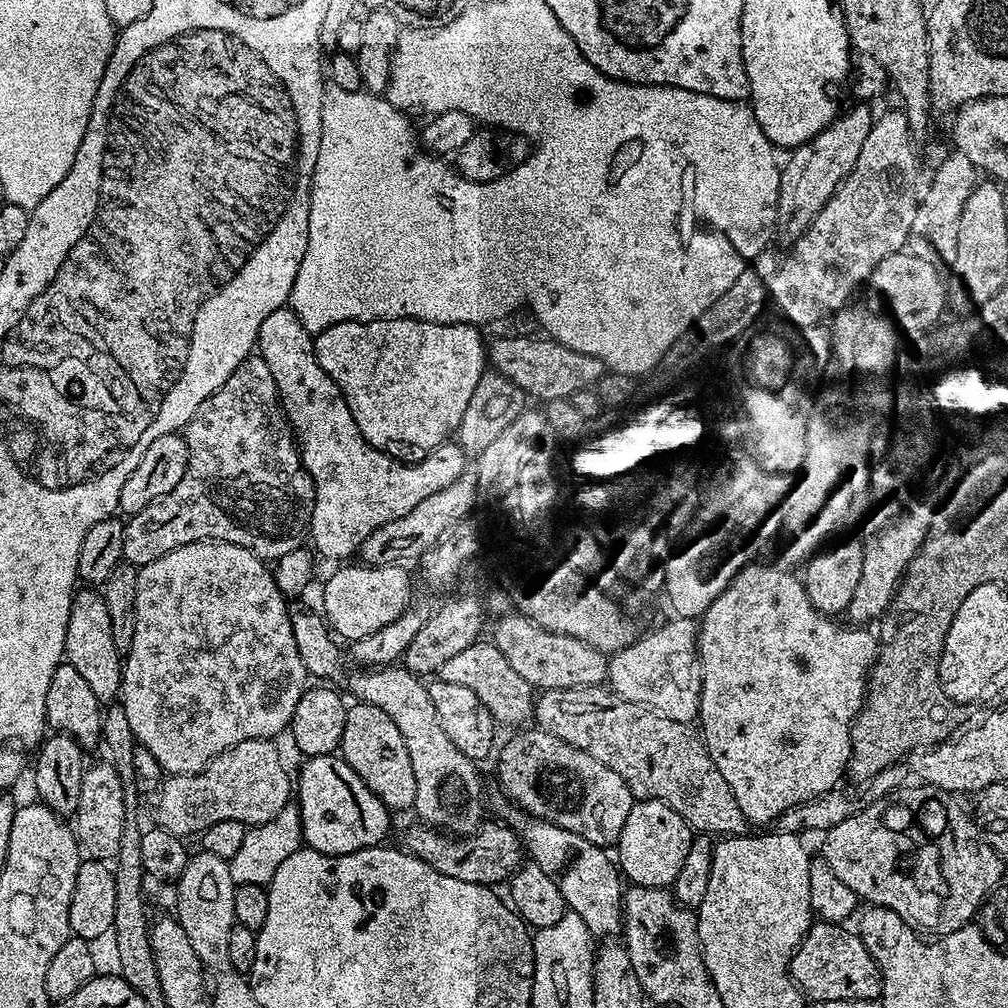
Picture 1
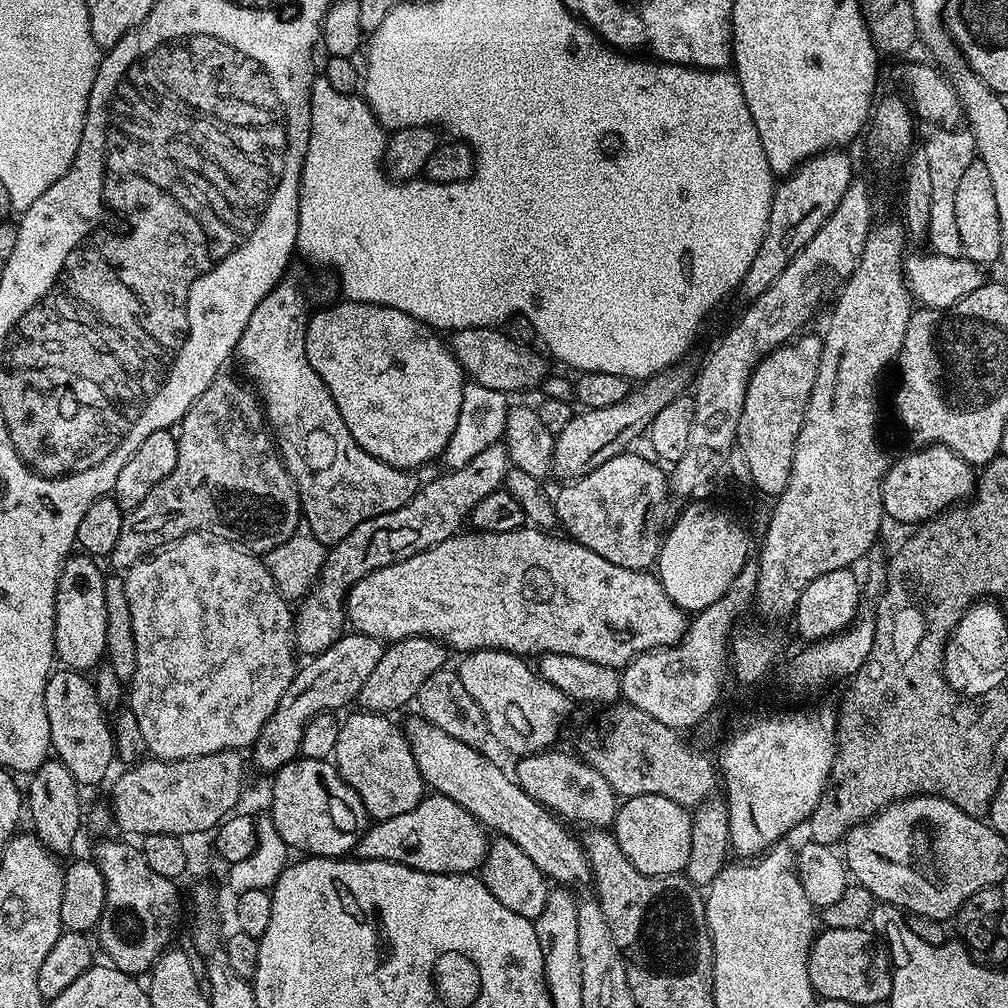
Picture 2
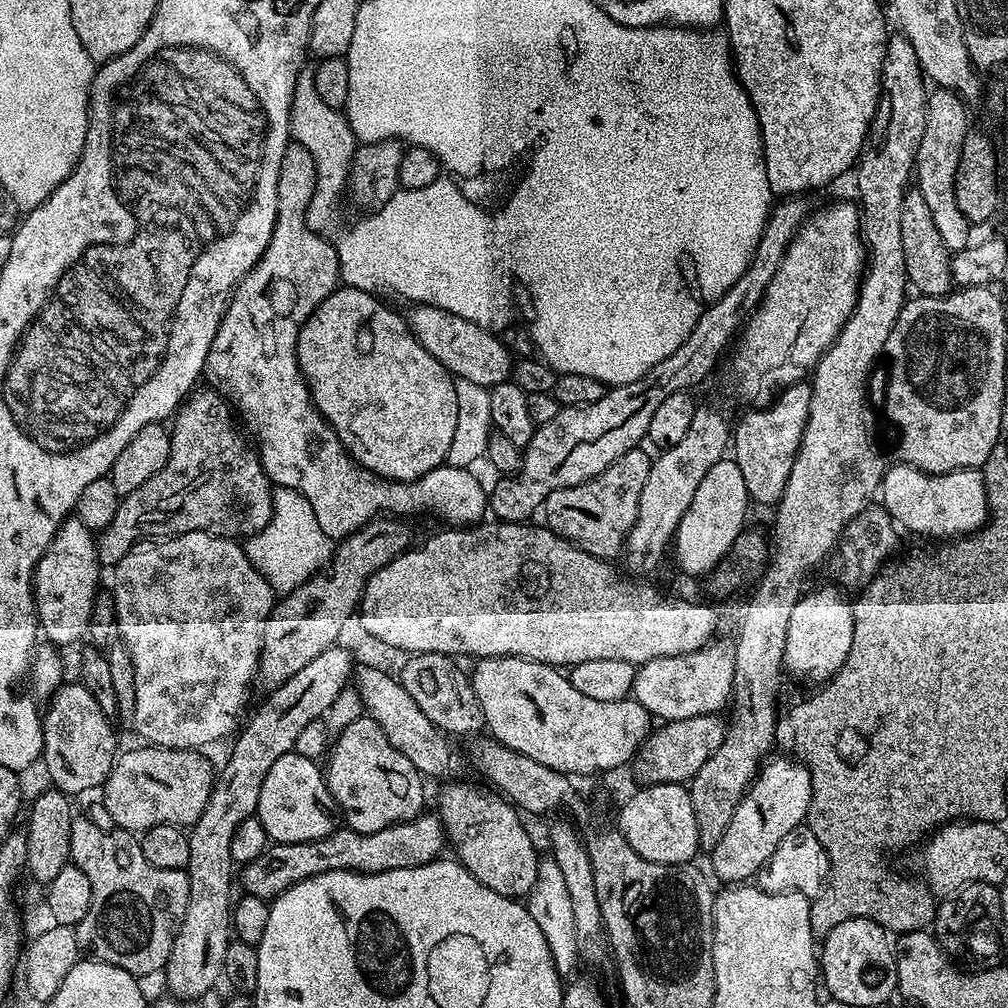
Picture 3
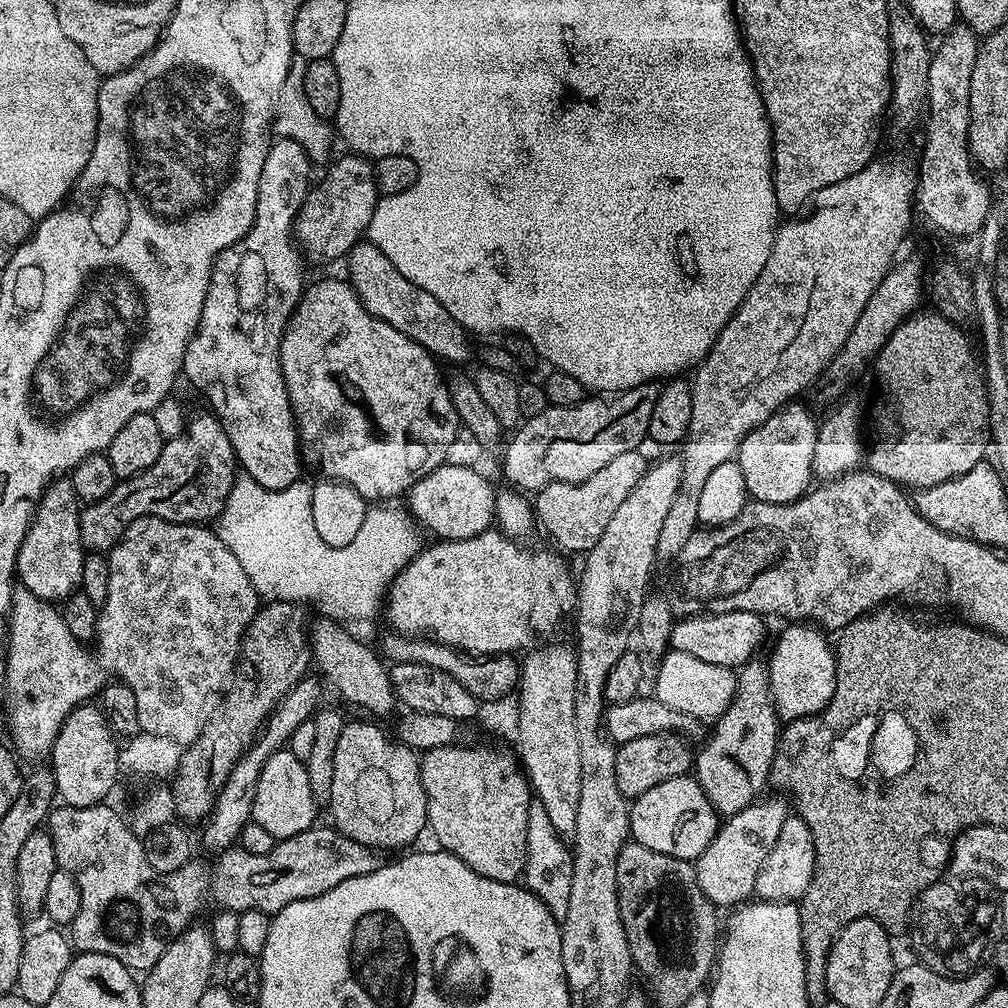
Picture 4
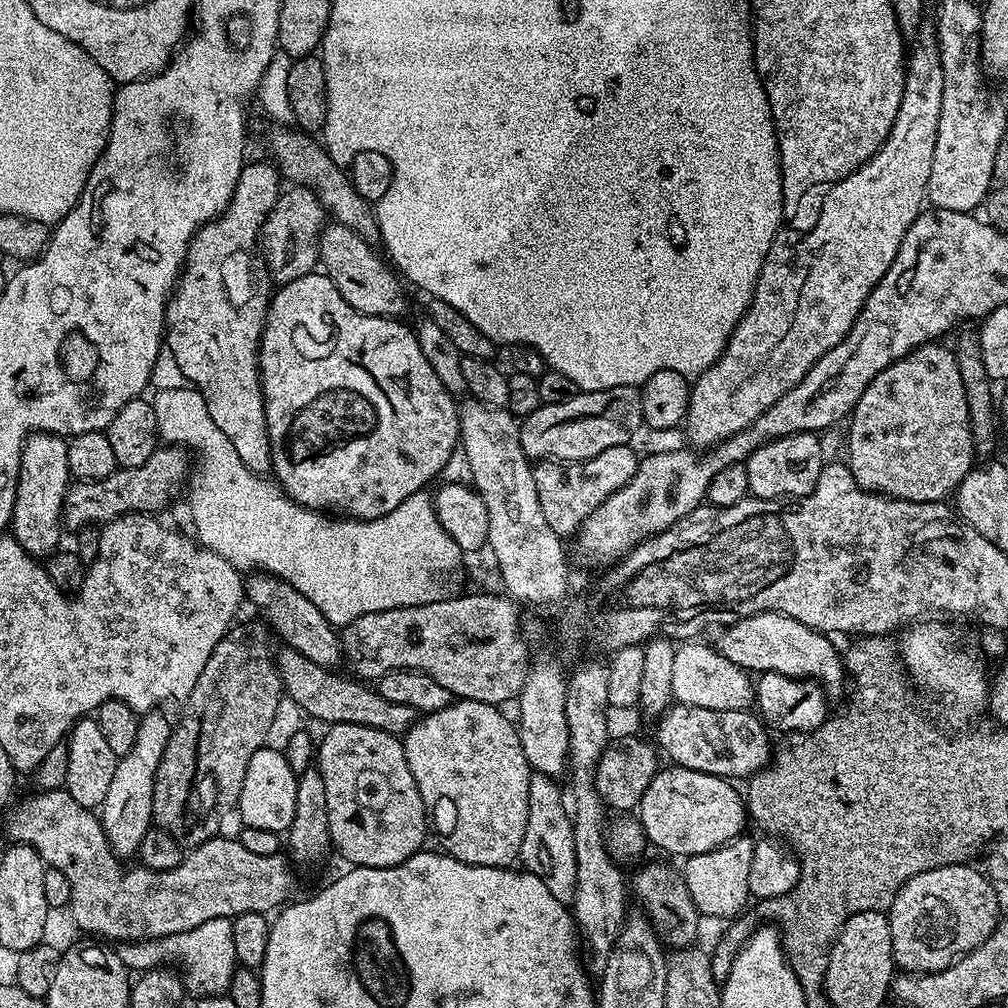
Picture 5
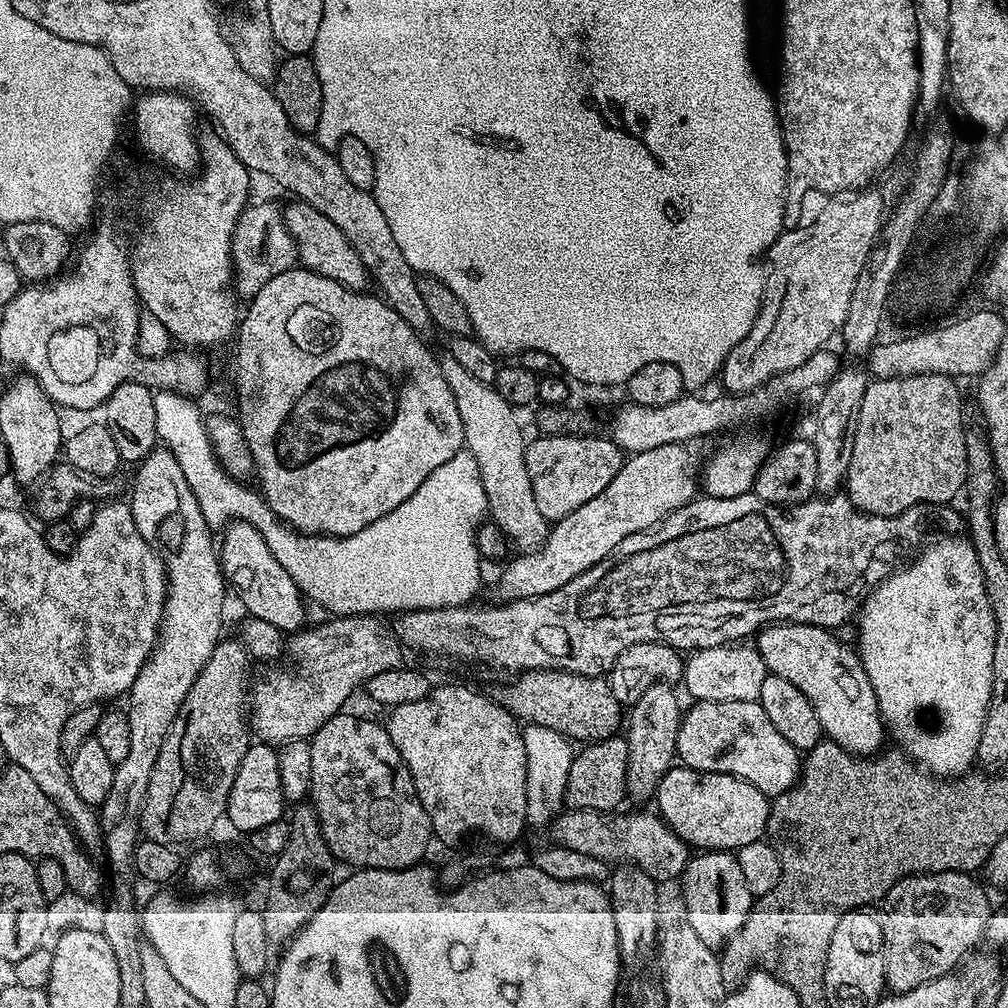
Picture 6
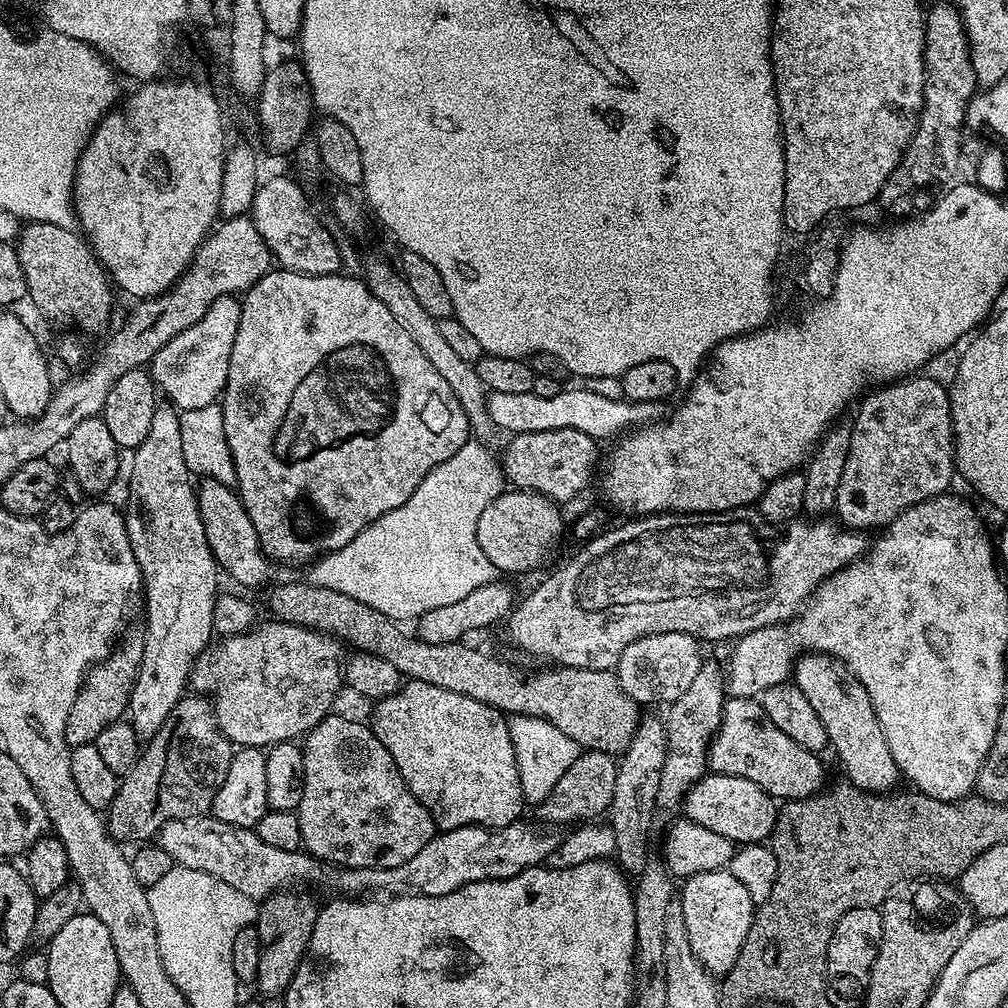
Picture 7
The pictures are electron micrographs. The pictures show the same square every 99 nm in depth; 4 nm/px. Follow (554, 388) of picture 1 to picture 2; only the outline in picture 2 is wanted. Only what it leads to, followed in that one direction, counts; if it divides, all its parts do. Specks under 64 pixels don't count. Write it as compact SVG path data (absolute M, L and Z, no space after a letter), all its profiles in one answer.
M457 328L451 333L450 347L465 377L471 383L490 386L505 394L520 392L523 388L540 386L549 375L549 361L543 355L532 356L532 348L508 337L507 331L491 328Z

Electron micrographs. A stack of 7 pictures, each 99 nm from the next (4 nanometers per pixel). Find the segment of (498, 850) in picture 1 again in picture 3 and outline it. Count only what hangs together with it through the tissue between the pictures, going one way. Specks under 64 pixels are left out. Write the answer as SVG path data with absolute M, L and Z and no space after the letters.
M421 814L415 816L413 820L398 822L394 826L386 826L386 830L378 830L377 832L355 832L353 828L340 826L326 838L314 842L273 843L268 851L259 856L257 860L243 865L243 891L249 896L261 896L263 900L271 901L290 886L318 874L326 874L327 872L385 872L386 870L422 866L437 859L443 853L440 851L443 850L444 844L446 848L444 825L440 823L439 815L436 814L432 814L432 816Z

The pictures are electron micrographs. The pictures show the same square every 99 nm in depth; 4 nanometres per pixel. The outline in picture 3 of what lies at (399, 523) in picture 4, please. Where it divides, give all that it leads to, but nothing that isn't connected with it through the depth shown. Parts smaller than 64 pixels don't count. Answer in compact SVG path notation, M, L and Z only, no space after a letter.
M282 487L273 491L270 522L261 532L247 537L246 551L252 565L260 569L276 594L287 594L302 586L302 582L320 571L334 555L330 537L324 533L322 526L318 526L318 518L314 518L310 502L306 502L301 492Z

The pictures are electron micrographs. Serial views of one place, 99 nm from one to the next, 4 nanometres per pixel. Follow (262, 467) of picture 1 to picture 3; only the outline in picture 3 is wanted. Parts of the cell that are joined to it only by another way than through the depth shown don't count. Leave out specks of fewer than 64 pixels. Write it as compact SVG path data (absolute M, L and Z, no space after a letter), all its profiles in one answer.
M204 386L189 395L181 403L170 424L172 441L166 466L162 466L154 478L142 482L138 490L126 494L112 516L112 521L105 524L96 536L96 553L101 565L114 566L145 538L167 538L182 532L211 532L213 536L247 538L255 532L261 532L272 517L274 485L262 470L259 455L253 445L244 441L245 433L242 428L240 433L239 427L241 425L234 415L232 405L211 388Z

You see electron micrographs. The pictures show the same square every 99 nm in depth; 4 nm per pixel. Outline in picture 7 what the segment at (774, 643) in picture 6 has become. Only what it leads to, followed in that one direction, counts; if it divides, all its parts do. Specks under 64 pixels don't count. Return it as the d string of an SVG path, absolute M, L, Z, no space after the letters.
M806 652L797 659L794 665L794 683L802 694L806 694L810 706L814 706L814 714L822 718L822 726L826 726L826 734L831 751L836 751L840 764L844 767L847 781L863 789L864 792L887 794L901 783L900 767L894 762L894 754L890 754L890 746L886 746L886 734L882 734L882 726L878 722L878 714L874 714L874 706L870 702L870 694L866 694L866 686L858 682L858 678L838 658L825 652Z

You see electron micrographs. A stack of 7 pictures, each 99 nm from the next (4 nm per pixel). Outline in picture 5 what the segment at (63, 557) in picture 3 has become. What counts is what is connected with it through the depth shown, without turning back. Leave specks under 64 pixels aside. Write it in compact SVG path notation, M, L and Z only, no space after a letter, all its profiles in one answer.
M51 432L32 433L20 452L20 478L16 481L10 525L11 535L31 556L47 558L57 551L69 483L68 440Z

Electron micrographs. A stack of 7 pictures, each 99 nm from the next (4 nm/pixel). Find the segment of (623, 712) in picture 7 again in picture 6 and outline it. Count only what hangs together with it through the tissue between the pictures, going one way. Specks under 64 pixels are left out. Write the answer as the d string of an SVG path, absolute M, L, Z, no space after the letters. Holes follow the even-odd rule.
M539 668L519 673L509 684L494 693L497 704L525 725L548 727L573 741L591 742L617 735L622 724L622 706L614 698L607 679L558 672L555 668ZM621 712L621 716L620 716ZM525 720L525 721L524 721ZM573 736L573 737L572 737Z

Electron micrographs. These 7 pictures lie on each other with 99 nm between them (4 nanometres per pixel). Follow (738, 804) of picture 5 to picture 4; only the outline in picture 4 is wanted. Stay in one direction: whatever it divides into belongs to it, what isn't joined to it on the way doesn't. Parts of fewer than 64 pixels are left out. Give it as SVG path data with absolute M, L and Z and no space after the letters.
M692 774L658 782L658 786L653 786L646 790L646 794L631 801L628 813L628 831L635 843L658 850L658 854L670 854L679 860L696 861L716 837L718 814Z

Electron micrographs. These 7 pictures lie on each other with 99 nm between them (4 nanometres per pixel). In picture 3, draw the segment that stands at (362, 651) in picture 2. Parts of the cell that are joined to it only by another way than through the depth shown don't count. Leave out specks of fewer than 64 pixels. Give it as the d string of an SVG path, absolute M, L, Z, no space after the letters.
M333 646L322 650L322 654L318 654L314 662L302 666L302 670L294 674L294 678L282 682L282 686L271 689L265 695L268 697L257 706L252 717L247 717L246 723L231 741L232 753L229 754L224 769L221 772L219 769L215 777L210 802L206 804L206 810L202 812L198 822L191 825L188 832L190 862L186 869L190 882L190 898L186 902L184 921L176 932L168 964L162 973L162 979L168 983L168 988L172 991L169 993L177 1000L199 1001L200 996L206 995L216 983L221 983L226 962L226 946L230 943L230 917L234 903L234 895L232 896L231 892L234 865L230 858L230 841L234 838L234 830L238 830L238 826L246 822L246 818L256 815L258 794L262 794L262 781L266 778L270 766L274 766L274 762L278 762L282 754L293 751L302 729L310 726L310 722L321 719L324 712L330 710L334 698L338 698L338 694L342 694L342 690L349 687L354 676L354 663L352 664L351 654L340 647Z

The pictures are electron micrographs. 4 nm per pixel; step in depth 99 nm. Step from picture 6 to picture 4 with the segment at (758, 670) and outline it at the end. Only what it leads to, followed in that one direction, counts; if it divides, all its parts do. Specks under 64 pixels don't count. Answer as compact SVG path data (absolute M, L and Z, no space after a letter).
M671 650L664 653L659 664L654 695L663 704L670 706L670 710L678 710L701 722L712 722L730 706L736 689L736 672L733 669L702 662L702 658Z

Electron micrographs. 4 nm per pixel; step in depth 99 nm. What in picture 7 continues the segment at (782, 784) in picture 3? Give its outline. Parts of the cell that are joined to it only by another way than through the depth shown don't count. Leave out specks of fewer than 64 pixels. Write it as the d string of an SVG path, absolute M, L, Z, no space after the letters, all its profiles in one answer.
M722 868L706 870L689 876L683 881L683 884L684 889L681 892L679 889L678 899L686 922L686 934L690 938L690 950L696 955L696 961L707 972L711 973L713 977L722 978L732 969L734 962L738 962L738 954L746 942L746 934L752 925L754 905L750 893L746 891L746 886L742 886L742 882L738 882L738 878L734 878L734 874L730 874Z

